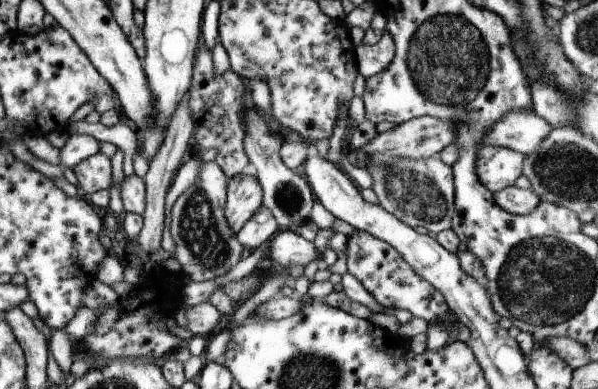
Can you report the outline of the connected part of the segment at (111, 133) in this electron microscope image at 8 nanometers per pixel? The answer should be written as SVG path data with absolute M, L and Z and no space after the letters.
M78 120L70 124L69 131L72 134L90 135L100 142L112 142L117 148L123 152L123 172L125 178L134 174L132 160L136 152L140 151L140 136L138 131L132 130L130 126L123 123L115 124L114 126L104 126L104 124L86 123L84 120Z

